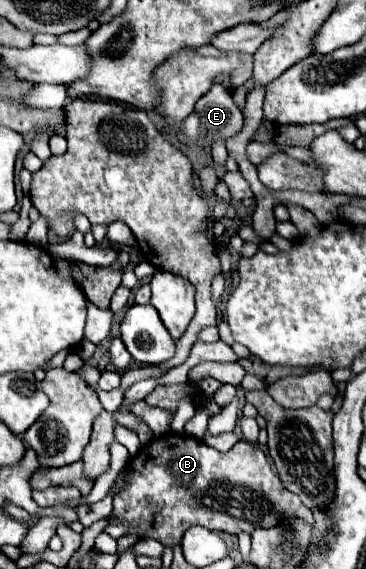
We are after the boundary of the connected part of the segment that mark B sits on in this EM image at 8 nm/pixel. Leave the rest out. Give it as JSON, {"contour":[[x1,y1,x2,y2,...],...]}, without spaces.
{"contour":[[167,433,139,449,127,465,125,481,127,485,113,499,109,521,129,525,131,535,157,539,165,547,177,545,183,531,193,525,237,535,295,517,313,523,311,511,283,487,265,453,247,441,239,441,227,453,221,453,191,435]]}

